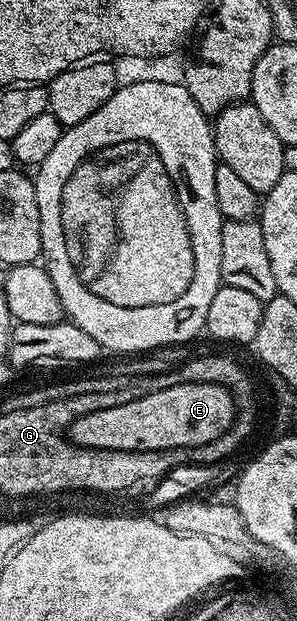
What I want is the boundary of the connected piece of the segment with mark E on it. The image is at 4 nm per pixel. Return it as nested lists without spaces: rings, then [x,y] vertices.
[[[178,384],[159,389],[157,393],[148,393],[136,401],[80,416],[69,425],[66,435],[79,448],[115,452],[167,452],[173,448],[197,448],[226,434],[236,420],[236,409],[231,391],[221,384]]]

